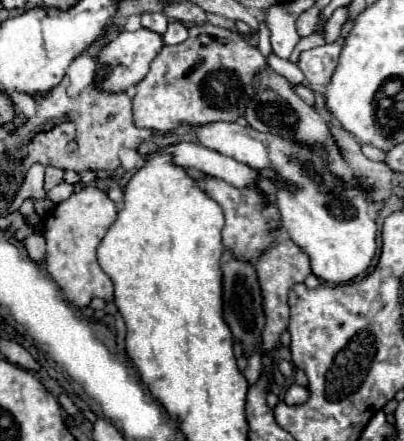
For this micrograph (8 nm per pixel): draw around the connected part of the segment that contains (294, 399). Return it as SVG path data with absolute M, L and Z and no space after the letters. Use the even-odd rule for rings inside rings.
M294 383L294 385L290 385L290 389L286 391L284 403L286 403L286 405L302 405L306 399L308 399L308 389Z

